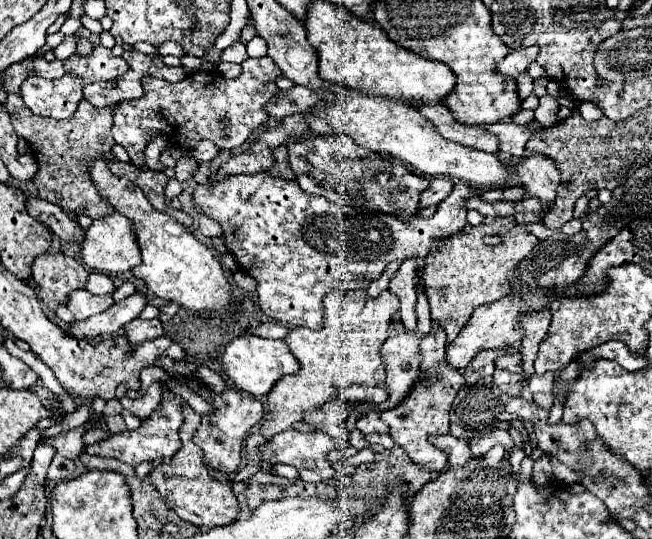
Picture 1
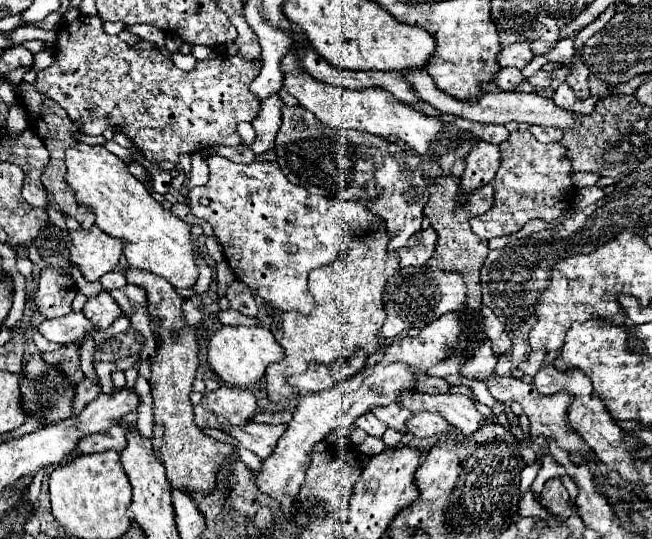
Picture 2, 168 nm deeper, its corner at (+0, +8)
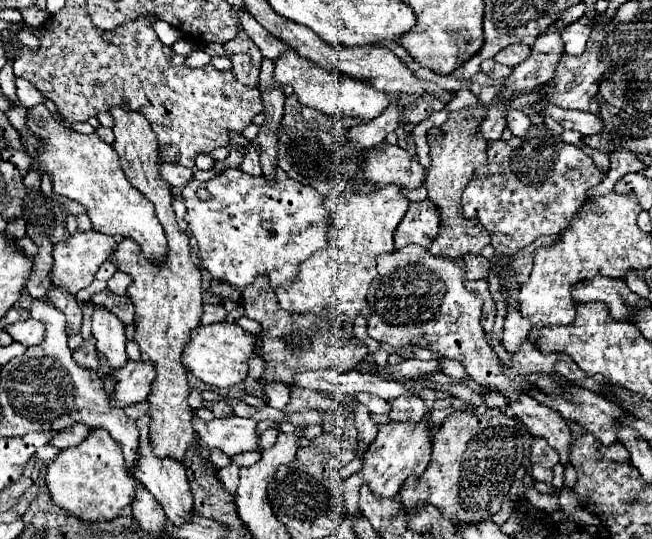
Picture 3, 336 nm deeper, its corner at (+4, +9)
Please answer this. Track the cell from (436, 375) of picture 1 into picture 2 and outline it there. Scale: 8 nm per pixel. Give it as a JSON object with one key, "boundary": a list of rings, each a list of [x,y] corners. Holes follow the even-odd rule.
{"boundary":[[[388,404],[388,406],[374,406],[372,408],[372,414],[382,420],[386,426],[390,428],[396,428],[396,430],[402,430],[406,432],[406,426],[404,426],[404,420],[408,420],[412,414],[408,410],[404,410],[400,404]]]}

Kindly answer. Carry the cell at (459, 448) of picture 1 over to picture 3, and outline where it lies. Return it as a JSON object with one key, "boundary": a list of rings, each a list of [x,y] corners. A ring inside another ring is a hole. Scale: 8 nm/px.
{"boundary":[[[402,395],[390,401],[390,419],[400,423],[418,423],[430,415],[430,407],[416,395]]]}

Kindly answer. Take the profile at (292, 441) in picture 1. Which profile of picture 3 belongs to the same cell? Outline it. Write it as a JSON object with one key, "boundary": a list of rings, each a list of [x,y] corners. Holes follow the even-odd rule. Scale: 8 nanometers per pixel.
{"boundary":[[[194,417],[192,425],[198,433],[200,443],[206,443],[208,447],[218,447],[230,457],[246,451],[260,451],[260,433],[254,419],[226,417],[202,421]]]}

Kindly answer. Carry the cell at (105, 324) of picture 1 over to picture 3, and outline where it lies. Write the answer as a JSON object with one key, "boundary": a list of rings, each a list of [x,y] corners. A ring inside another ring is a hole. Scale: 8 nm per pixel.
{"boundary":[[[32,317],[14,325],[6,325],[6,331],[12,335],[14,341],[24,345],[38,345],[44,339],[44,325]]]}

